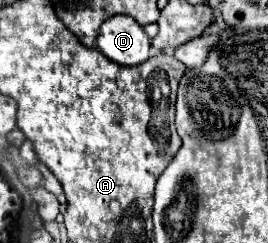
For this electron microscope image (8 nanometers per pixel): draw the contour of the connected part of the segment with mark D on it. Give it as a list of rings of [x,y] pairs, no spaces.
[[[112,16],[100,26],[98,50],[120,66],[138,66],[150,58],[150,38],[132,16]]]

